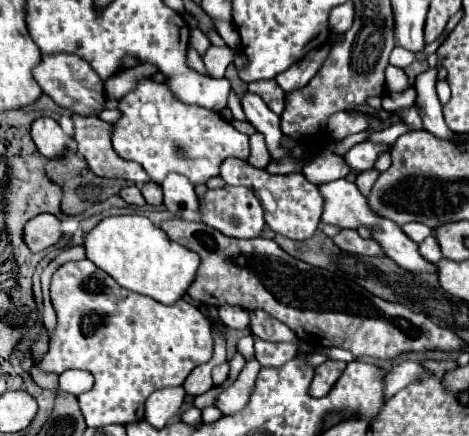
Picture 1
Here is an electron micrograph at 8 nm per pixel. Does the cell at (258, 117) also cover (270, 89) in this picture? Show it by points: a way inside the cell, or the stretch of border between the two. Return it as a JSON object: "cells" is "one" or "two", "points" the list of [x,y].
{"cells":"two","points":[[248,91],[258,94],[281,117]]}

